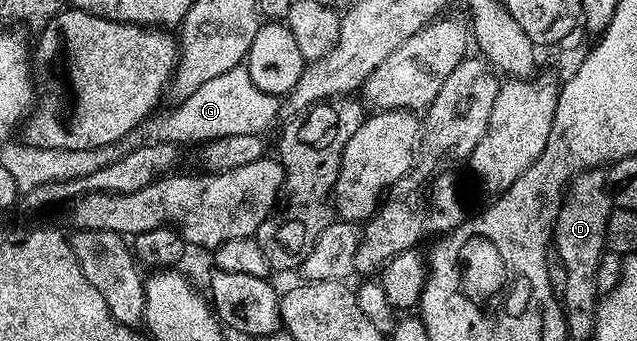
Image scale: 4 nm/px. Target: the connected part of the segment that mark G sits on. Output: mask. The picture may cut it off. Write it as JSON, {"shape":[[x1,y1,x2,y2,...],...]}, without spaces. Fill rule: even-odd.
{"shape":[[244,66,226,70,226,74,210,78,210,82,202,82,194,94,175,106,177,108,170,109,165,116,157,115,139,129,138,136,141,136,140,140,144,144,172,143,184,146,189,140,193,146,199,146,208,140,226,138,230,134,260,136,275,122,280,108,282,112,281,101,258,90,258,86,254,86,254,78,250,78,247,67]]}

